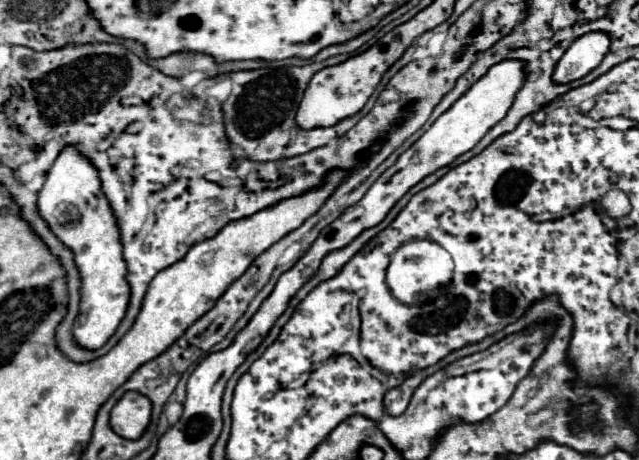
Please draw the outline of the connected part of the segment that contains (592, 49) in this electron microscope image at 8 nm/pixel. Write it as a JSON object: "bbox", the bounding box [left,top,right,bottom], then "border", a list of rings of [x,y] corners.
{"bbox":[553,33,609,85],"border":[[[587,33],[573,41],[553,71],[553,83],[565,85],[585,77],[593,71],[609,51],[609,37],[605,33]]]}

